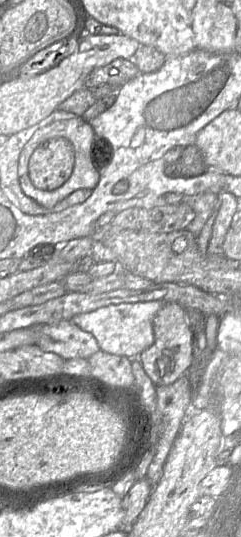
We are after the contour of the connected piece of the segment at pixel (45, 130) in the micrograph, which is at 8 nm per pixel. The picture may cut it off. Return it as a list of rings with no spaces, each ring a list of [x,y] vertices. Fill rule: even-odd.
[[[77,117],[68,120],[53,121],[48,125],[39,128],[37,131],[34,132],[34,134],[25,144],[25,146],[23,147],[20,153],[19,162],[18,162],[18,175],[20,178],[20,185],[23,192],[28,197],[34,199],[42,206],[53,207],[54,205],[62,201],[64,198],[66,198],[68,195],[70,195],[72,192],[74,192],[77,189],[93,190],[99,182],[100,171],[102,167],[102,163],[100,165],[96,163],[96,155],[100,153],[99,148],[101,146],[98,146],[98,149],[96,146],[96,148],[94,149],[95,141],[96,138],[95,138],[94,129],[89,124],[89,122],[87,122],[83,117]],[[55,136],[67,138],[72,143],[74,148],[74,153],[75,153],[73,172],[70,178],[59,188],[53,191],[41,190],[36,188],[29,178],[28,175],[29,158],[37,146],[39,146],[44,141]]]

